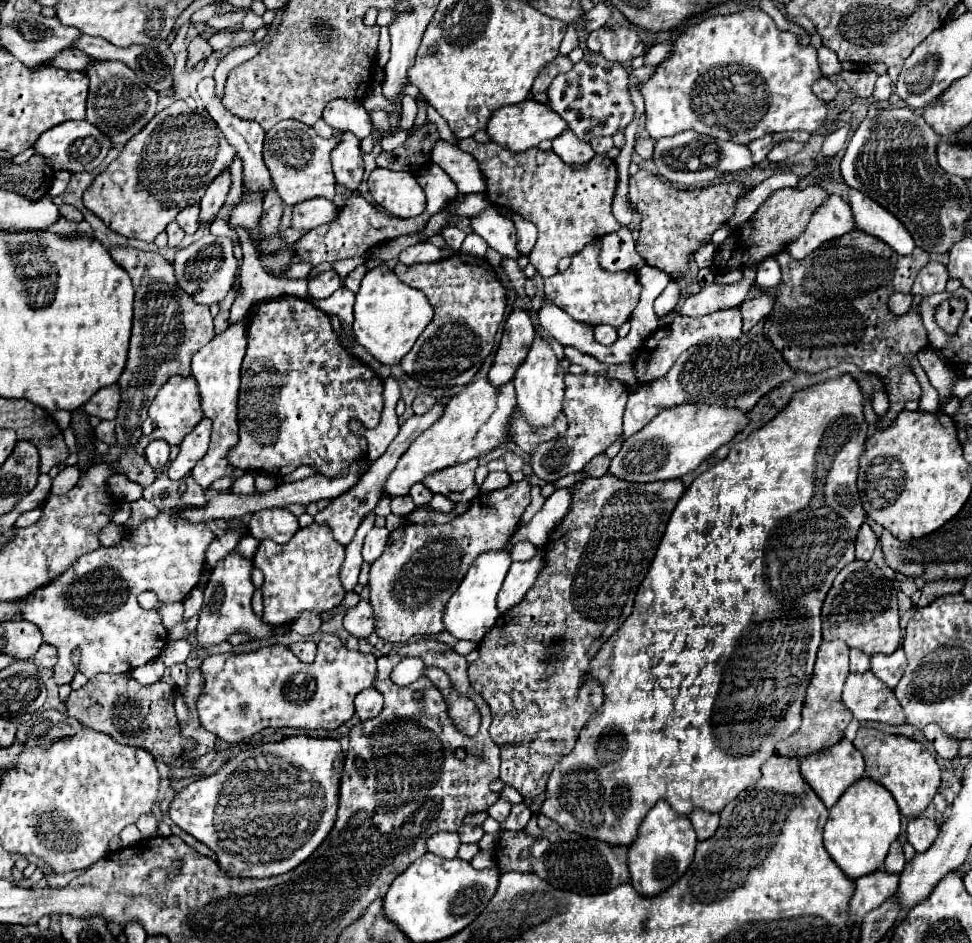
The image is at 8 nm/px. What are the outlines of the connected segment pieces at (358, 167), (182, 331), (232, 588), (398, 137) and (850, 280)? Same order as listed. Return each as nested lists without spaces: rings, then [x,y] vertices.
[[[339,132],[341,142],[331,152],[331,164],[335,178],[347,190],[357,190],[363,178],[363,156],[359,148],[359,138],[353,132]]]
[[[113,246],[109,248],[109,254],[121,268],[127,270],[135,288],[135,314],[133,314],[129,356],[125,370],[117,382],[121,388],[121,408],[117,412],[115,434],[117,434],[117,442],[127,450],[111,466],[115,468],[115,472],[123,472],[129,480],[147,486],[157,478],[157,474],[145,462],[143,454],[135,454],[129,448],[133,448],[137,438],[141,436],[141,424],[147,418],[147,406],[153,402],[157,390],[173,374],[181,374],[181,376],[191,374],[189,364],[193,354],[199,348],[203,348],[207,342],[211,342],[211,338],[215,336],[213,316],[209,312],[209,306],[195,304],[193,296],[189,296],[185,290],[181,292],[173,272],[173,264],[167,262],[163,256],[147,254],[131,246]]]
[[[237,552],[227,554],[213,570],[207,590],[205,590],[205,602],[199,612],[199,624],[195,630],[195,646],[197,648],[209,648],[217,646],[233,634],[245,634],[249,638],[271,638],[279,628],[273,624],[265,624],[261,616],[257,616],[251,608],[251,596],[253,596],[253,582],[251,582],[251,562],[239,556]]]
[[[401,130],[401,132],[397,132],[397,134],[385,134],[383,138],[381,138],[381,148],[385,150],[385,152],[391,152],[393,148],[399,148],[399,144],[403,144],[405,142],[405,138],[409,138],[409,132],[407,130]]]
[[[853,230],[843,238],[827,242],[825,246],[821,246],[801,262],[791,260],[785,250],[777,256],[777,262],[783,268],[783,278],[781,278],[781,290],[777,294],[775,308],[765,320],[765,336],[785,356],[785,362],[795,372],[817,374],[841,362],[853,362],[859,366],[861,372],[871,372],[881,376],[887,388],[891,408],[885,416],[879,418],[879,428],[889,426],[897,418],[897,414],[905,408],[905,402],[919,400],[921,396],[919,382],[911,366],[905,362],[905,358],[917,356],[927,346],[927,332],[917,314],[917,306],[911,304],[905,316],[897,316],[889,310],[889,298],[895,292],[911,294],[913,280],[917,272],[929,262],[929,254],[921,248],[915,248],[911,254],[901,256],[893,252],[893,248],[889,248],[883,240],[877,240],[875,236],[869,236],[861,230]]]

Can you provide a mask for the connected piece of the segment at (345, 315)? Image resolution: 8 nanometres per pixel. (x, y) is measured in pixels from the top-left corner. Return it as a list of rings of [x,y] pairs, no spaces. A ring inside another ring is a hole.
[[[339,288],[333,296],[326,299],[309,298],[308,301],[315,307],[337,316],[346,333],[351,332],[353,328],[355,303],[355,294],[347,288]]]

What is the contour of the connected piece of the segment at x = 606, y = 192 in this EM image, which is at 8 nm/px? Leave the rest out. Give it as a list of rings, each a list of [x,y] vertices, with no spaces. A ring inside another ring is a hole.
[[[473,138],[459,140],[457,146],[479,162],[479,168],[487,178],[487,196],[491,204],[513,210],[537,226],[539,236],[529,254],[529,262],[543,280],[557,274],[561,258],[575,256],[585,244],[621,228],[611,214],[617,184],[617,168],[611,158],[595,156],[585,170],[577,172],[571,170],[555,152],[541,152],[539,148],[511,152],[495,142],[479,144]]]

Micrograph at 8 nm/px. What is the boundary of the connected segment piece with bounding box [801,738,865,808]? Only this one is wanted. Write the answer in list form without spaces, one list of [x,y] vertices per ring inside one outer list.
[[[843,738],[839,744],[827,748],[825,752],[817,752],[813,756],[803,758],[801,774],[809,782],[809,786],[817,792],[817,796],[827,804],[827,808],[831,808],[851,784],[855,784],[857,780],[865,776],[865,762],[863,762],[861,752],[849,740]]]

